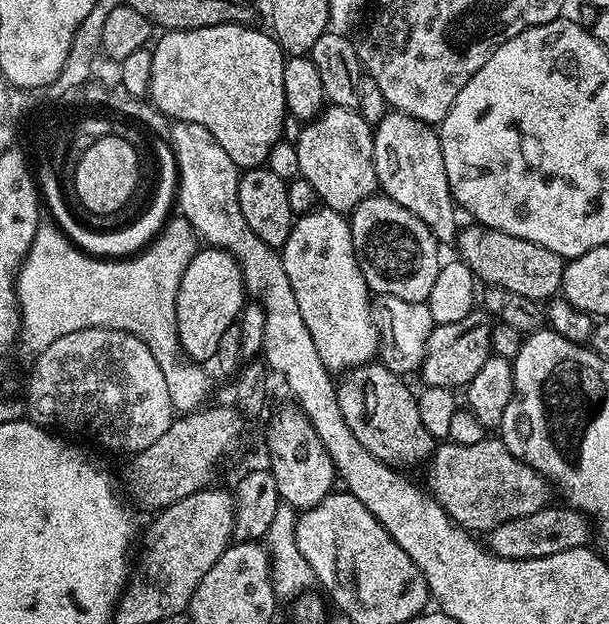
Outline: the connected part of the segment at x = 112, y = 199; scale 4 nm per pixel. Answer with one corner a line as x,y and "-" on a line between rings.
124,135
96,139
72,165
74,193
90,213
118,213
138,189
139,150

